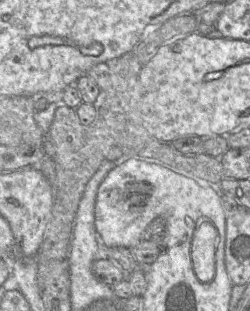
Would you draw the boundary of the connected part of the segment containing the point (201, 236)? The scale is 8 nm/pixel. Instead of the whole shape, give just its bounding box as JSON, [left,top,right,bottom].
[191,221,218,283]

